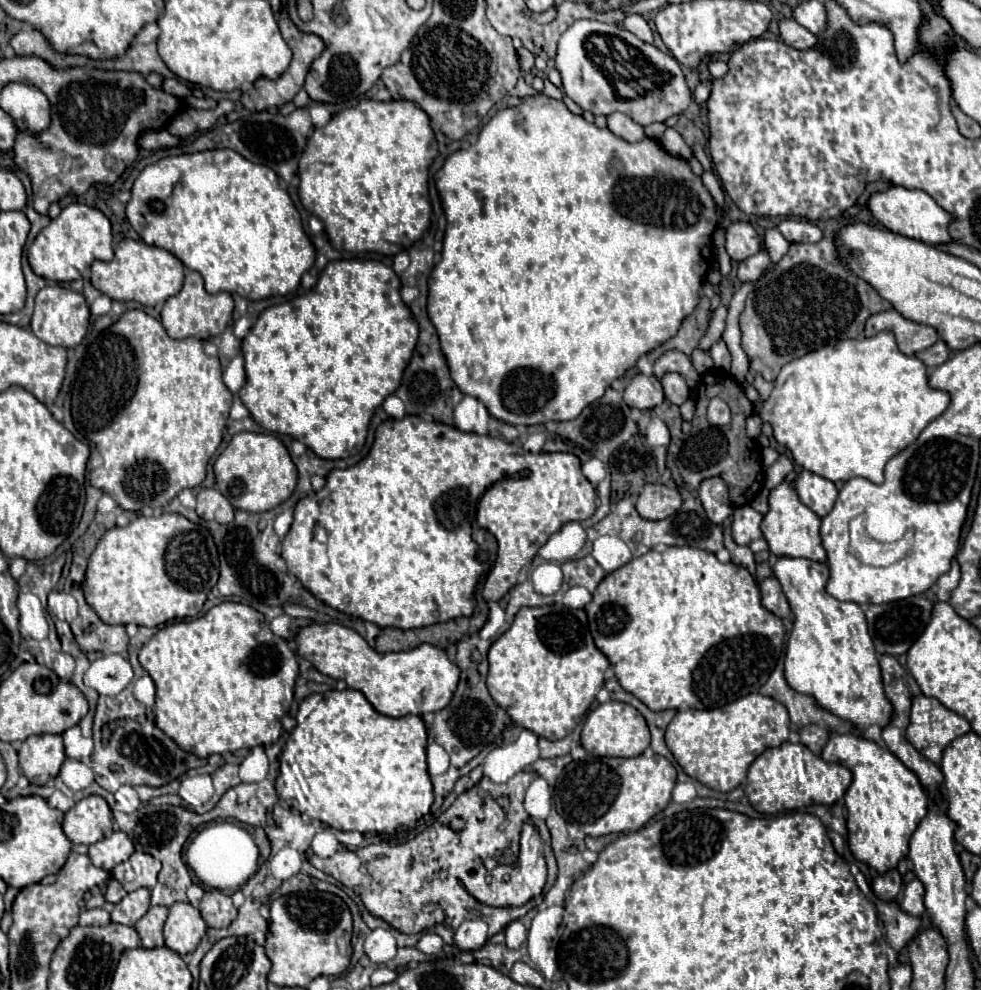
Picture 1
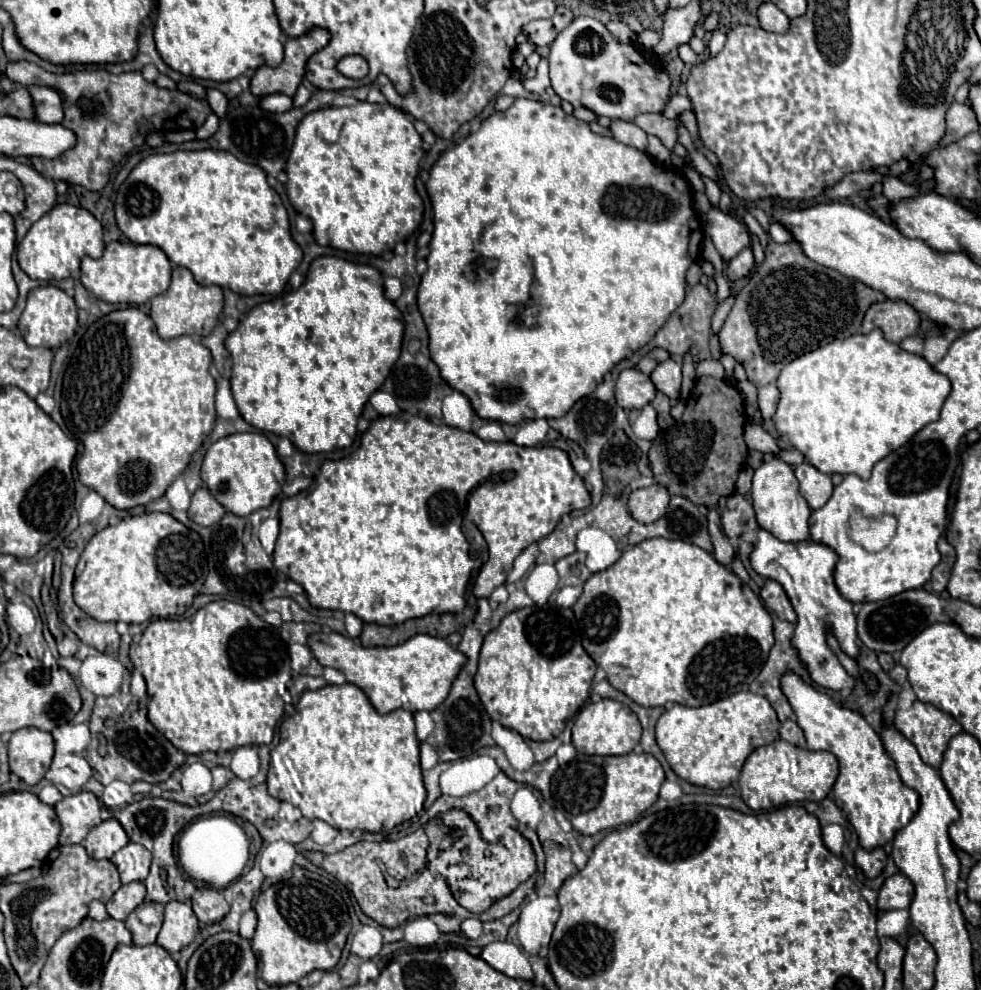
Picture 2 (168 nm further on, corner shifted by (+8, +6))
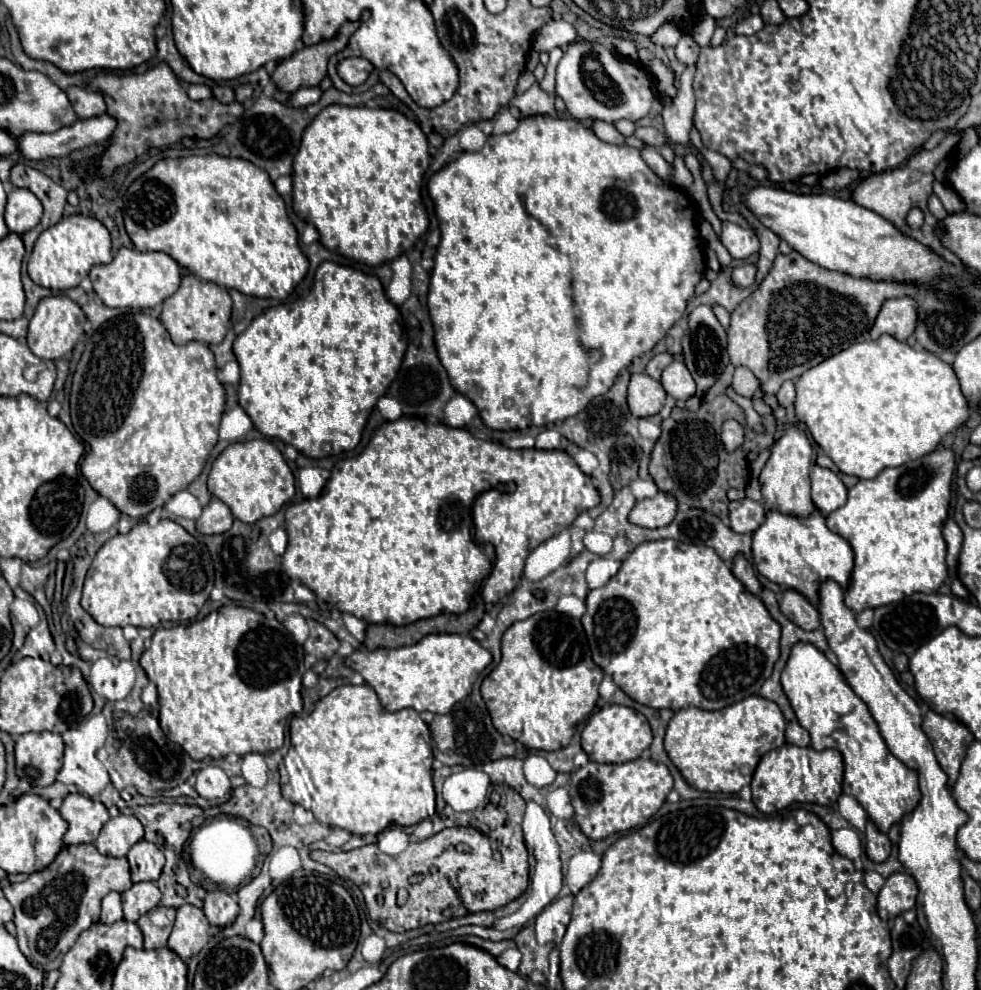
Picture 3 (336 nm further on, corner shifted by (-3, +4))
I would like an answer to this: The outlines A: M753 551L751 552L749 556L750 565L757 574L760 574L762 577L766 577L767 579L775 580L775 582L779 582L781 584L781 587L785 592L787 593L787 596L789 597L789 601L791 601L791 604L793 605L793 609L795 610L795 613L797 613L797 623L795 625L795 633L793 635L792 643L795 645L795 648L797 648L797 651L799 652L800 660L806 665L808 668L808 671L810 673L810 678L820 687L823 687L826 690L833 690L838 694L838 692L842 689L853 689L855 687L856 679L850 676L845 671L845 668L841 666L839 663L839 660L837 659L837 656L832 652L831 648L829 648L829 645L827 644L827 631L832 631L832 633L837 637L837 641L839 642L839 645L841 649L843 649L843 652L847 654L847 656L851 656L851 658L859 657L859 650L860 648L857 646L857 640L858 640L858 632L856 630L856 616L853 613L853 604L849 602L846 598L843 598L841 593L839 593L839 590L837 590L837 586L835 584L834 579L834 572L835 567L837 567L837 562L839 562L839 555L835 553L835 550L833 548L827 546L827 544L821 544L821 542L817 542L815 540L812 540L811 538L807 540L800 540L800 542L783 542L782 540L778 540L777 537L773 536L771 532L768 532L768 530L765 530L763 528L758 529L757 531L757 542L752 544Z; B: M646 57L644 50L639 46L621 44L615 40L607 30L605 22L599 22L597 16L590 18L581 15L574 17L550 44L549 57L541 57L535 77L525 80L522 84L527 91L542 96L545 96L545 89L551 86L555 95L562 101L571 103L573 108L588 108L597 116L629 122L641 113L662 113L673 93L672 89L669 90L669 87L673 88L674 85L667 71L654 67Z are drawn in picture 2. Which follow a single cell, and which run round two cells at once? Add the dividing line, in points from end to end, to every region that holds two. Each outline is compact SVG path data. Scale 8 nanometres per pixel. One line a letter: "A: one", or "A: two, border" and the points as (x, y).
A: one
B: two, border (548, 58), (547, 66), (550, 85)

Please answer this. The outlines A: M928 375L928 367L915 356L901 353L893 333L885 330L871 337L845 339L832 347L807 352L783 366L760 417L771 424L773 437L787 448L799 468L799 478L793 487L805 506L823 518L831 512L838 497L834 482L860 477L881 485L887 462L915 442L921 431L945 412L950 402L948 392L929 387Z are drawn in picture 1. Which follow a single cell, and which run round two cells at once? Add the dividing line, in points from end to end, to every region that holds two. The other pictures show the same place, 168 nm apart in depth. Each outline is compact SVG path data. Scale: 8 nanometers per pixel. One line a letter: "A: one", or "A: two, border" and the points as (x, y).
A: two, border (799, 470), (802, 468), (807, 469), (833, 482)

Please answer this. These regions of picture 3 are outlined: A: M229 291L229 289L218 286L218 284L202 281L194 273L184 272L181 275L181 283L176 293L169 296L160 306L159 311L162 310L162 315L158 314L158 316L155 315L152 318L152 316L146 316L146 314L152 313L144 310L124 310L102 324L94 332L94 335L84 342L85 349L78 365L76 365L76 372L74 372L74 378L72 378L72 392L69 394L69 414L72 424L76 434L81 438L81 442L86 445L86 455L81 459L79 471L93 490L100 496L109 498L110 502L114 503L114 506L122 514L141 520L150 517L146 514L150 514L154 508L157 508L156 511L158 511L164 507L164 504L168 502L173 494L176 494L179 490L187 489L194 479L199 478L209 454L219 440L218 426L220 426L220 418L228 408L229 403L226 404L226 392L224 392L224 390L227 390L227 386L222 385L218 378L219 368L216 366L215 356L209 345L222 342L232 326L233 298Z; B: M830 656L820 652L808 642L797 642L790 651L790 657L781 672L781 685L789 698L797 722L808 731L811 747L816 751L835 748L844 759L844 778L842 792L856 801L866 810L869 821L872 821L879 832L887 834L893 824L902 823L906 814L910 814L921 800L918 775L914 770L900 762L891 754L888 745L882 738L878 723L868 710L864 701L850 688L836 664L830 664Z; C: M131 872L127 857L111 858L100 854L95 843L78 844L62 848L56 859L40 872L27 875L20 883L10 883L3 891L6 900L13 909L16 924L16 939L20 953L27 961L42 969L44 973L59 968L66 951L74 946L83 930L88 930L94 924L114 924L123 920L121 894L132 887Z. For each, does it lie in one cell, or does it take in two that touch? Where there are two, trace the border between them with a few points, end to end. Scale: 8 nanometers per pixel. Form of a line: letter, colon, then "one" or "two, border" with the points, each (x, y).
A: two, border (158, 316), (157, 318), (167, 334), (177, 345), (192, 340), (201, 341), (208, 345)
B: one
C: two, border (120, 894), (112, 890), (101, 900), (99, 916), (101, 922)

